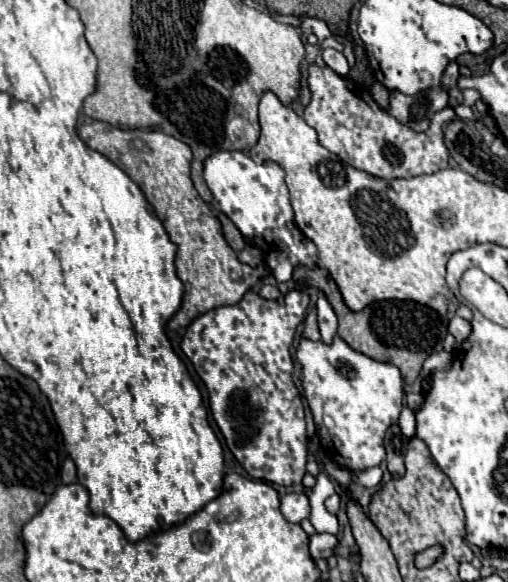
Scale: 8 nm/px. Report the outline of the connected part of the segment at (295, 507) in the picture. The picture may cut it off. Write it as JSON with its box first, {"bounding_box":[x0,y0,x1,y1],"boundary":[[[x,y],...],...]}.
{"bounding_box":[280,492,310,522],"boundary":[[[304,492],[284,494],[280,502],[282,502],[280,510],[288,522],[302,522],[304,518],[310,516],[310,504],[308,504],[308,496]]]}

